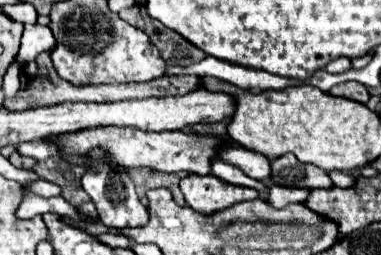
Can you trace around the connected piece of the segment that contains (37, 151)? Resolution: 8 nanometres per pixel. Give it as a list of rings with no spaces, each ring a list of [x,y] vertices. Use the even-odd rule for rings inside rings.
[[[32,141],[32,143],[24,143],[24,145],[18,145],[16,149],[18,149],[18,153],[20,153],[20,155],[34,157],[36,161],[42,161],[46,155],[54,155],[54,153],[56,153],[56,147],[46,145],[44,141]]]

